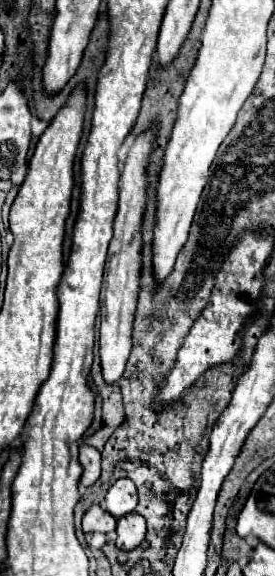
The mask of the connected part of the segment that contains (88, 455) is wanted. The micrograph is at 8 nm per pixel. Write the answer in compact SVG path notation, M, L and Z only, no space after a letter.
M80 445L80 455L78 461L82 465L82 485L92 485L100 477L100 451L90 447L90 445Z

